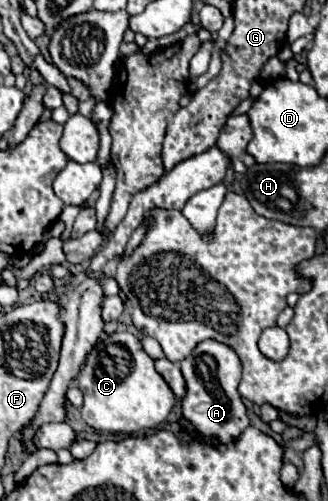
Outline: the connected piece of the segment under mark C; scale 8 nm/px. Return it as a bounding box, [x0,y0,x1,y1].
[79,331,177,433]

